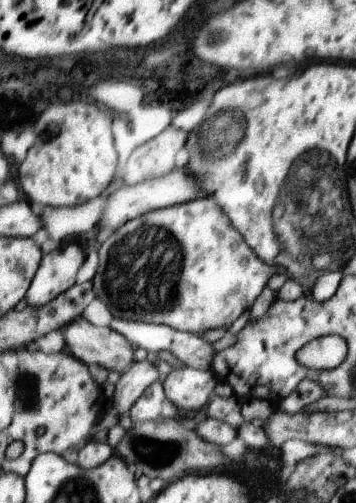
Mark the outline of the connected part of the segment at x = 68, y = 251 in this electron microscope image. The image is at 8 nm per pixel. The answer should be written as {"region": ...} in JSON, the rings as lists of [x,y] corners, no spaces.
{"region":[[[65,242],[45,254],[36,278],[32,281],[26,301],[32,306],[44,306],[77,283],[86,255],[76,244]]]}

